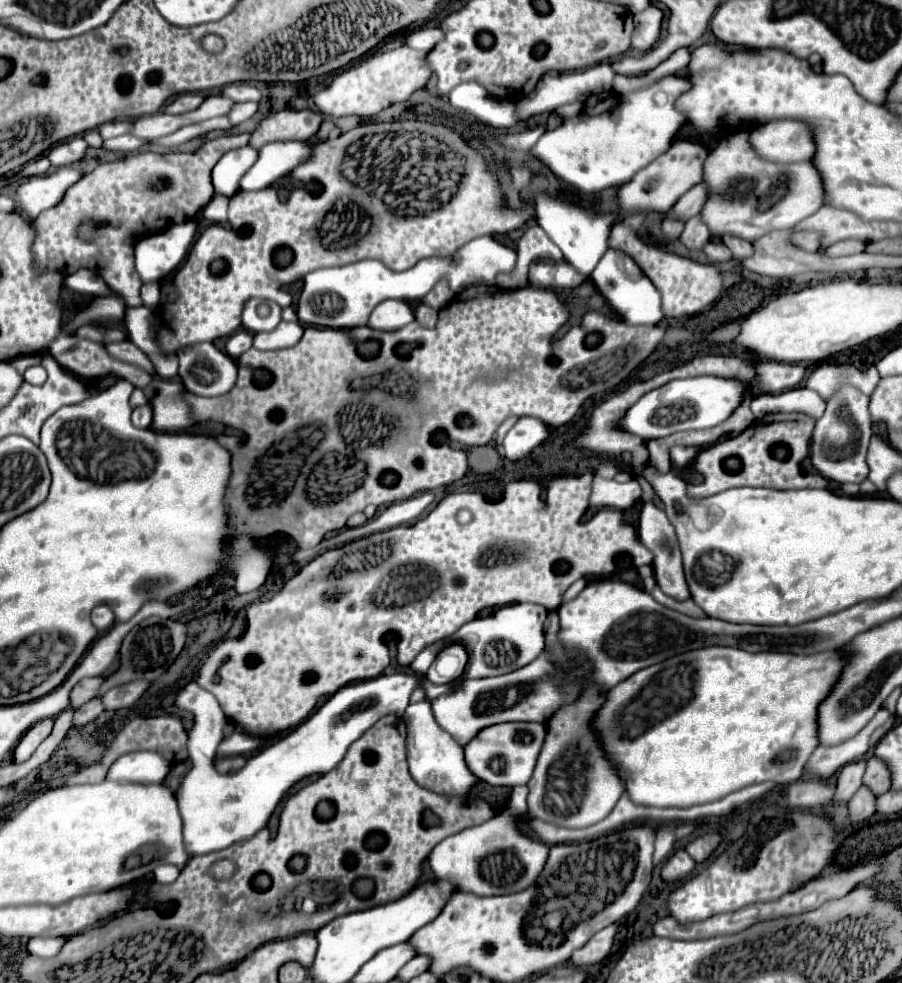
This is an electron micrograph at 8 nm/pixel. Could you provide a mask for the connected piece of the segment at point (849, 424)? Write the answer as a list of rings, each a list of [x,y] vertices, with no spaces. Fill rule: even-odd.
[[[842,388],[826,406],[826,412],[822,418],[818,418],[814,434],[812,434],[812,464],[820,470],[822,476],[836,480],[840,484],[854,482],[862,484],[868,478],[868,466],[866,466],[866,450],[868,442],[872,438],[872,426],[870,426],[870,414],[868,414],[868,396],[854,388]]]

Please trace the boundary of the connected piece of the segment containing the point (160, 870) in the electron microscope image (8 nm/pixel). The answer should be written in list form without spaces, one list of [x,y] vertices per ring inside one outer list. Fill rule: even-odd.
[[[160,864],[160,866],[154,870],[154,878],[156,878],[156,882],[160,882],[160,884],[170,884],[170,882],[174,882],[178,874],[180,874],[180,868],[174,866],[174,864]]]

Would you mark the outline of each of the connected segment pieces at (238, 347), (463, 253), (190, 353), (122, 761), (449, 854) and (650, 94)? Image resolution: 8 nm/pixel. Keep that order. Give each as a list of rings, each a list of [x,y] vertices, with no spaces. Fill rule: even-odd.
[[[238,330],[234,332],[228,342],[226,342],[226,352],[232,356],[232,358],[238,358],[242,356],[246,350],[252,348],[252,334],[248,330]]]
[[[480,236],[458,248],[452,256],[432,256],[416,262],[416,266],[404,272],[392,272],[378,260],[362,260],[338,268],[314,270],[304,278],[304,290],[298,300],[298,318],[304,324],[328,326],[328,328],[354,328],[366,326],[372,308],[388,298],[396,300],[420,300],[442,278],[448,280],[450,290],[464,290],[472,284],[496,284],[496,276],[512,272],[516,268],[516,256],[512,248],[496,242],[492,236]]]
[[[210,342],[182,348],[178,362],[184,388],[198,396],[220,396],[220,388],[236,384],[236,364]]]
[[[130,752],[120,756],[108,770],[106,780],[160,784],[170,770],[170,762],[156,752]]]
[[[514,786],[510,804],[504,812],[480,826],[466,828],[442,840],[428,856],[430,868],[436,878],[448,880],[456,890],[470,892],[476,896],[516,894],[532,886],[546,866],[550,848],[538,840],[524,836],[516,826],[516,820],[520,816],[528,816],[526,794],[526,786]]]
[[[666,76],[644,90],[622,94],[618,112],[596,118],[580,114],[564,120],[560,128],[546,132],[538,140],[538,144],[530,150],[530,156],[540,160],[556,178],[584,194],[620,186],[630,180],[638,168],[644,168],[650,160],[670,148],[674,134],[686,122],[684,116],[674,110],[674,100],[686,88],[686,78]]]

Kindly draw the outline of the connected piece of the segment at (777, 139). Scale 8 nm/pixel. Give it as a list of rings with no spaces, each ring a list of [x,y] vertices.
[[[796,120],[774,122],[758,126],[750,132],[750,144],[754,152],[776,164],[792,164],[808,160],[814,154],[814,144],[810,142],[810,128]]]

